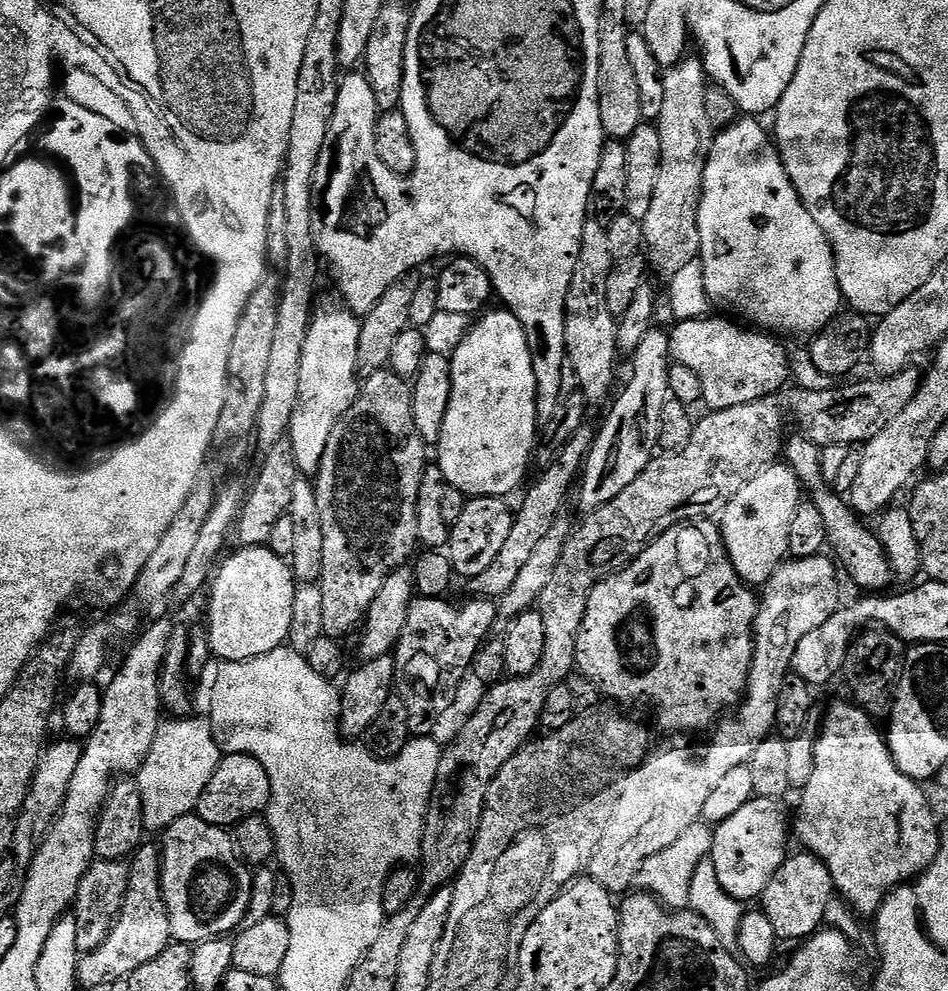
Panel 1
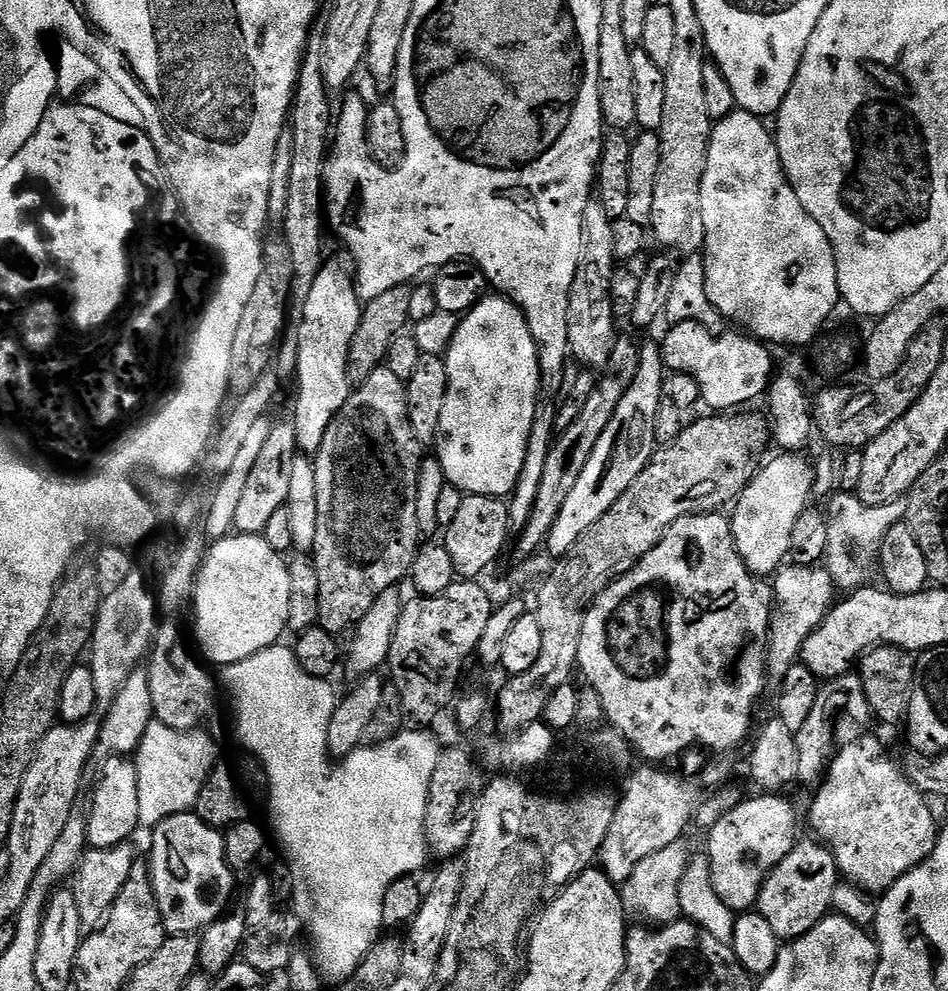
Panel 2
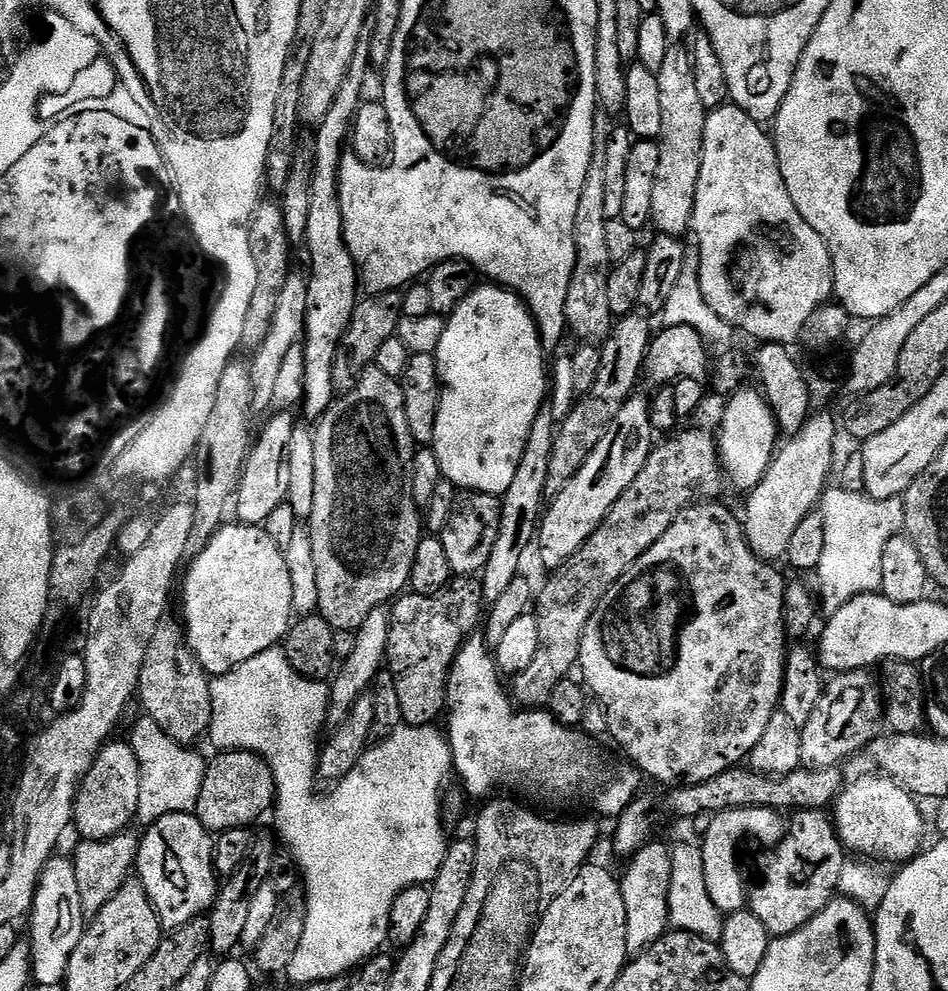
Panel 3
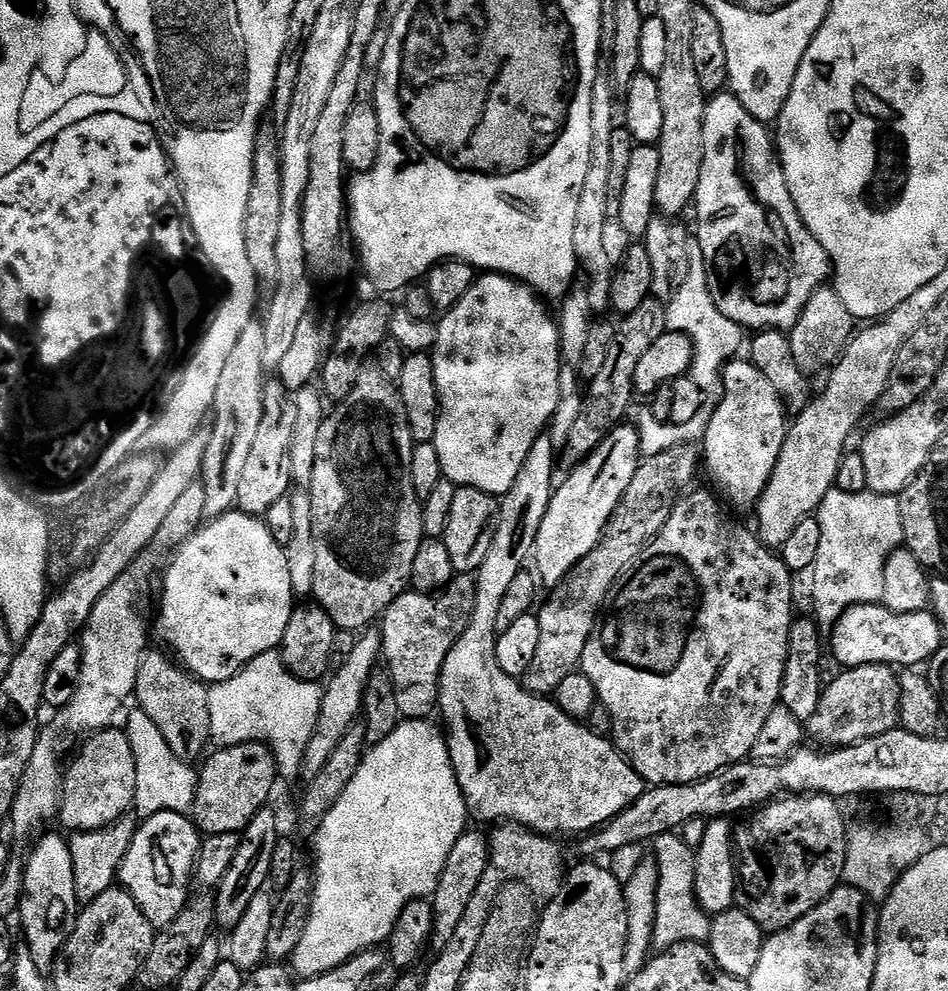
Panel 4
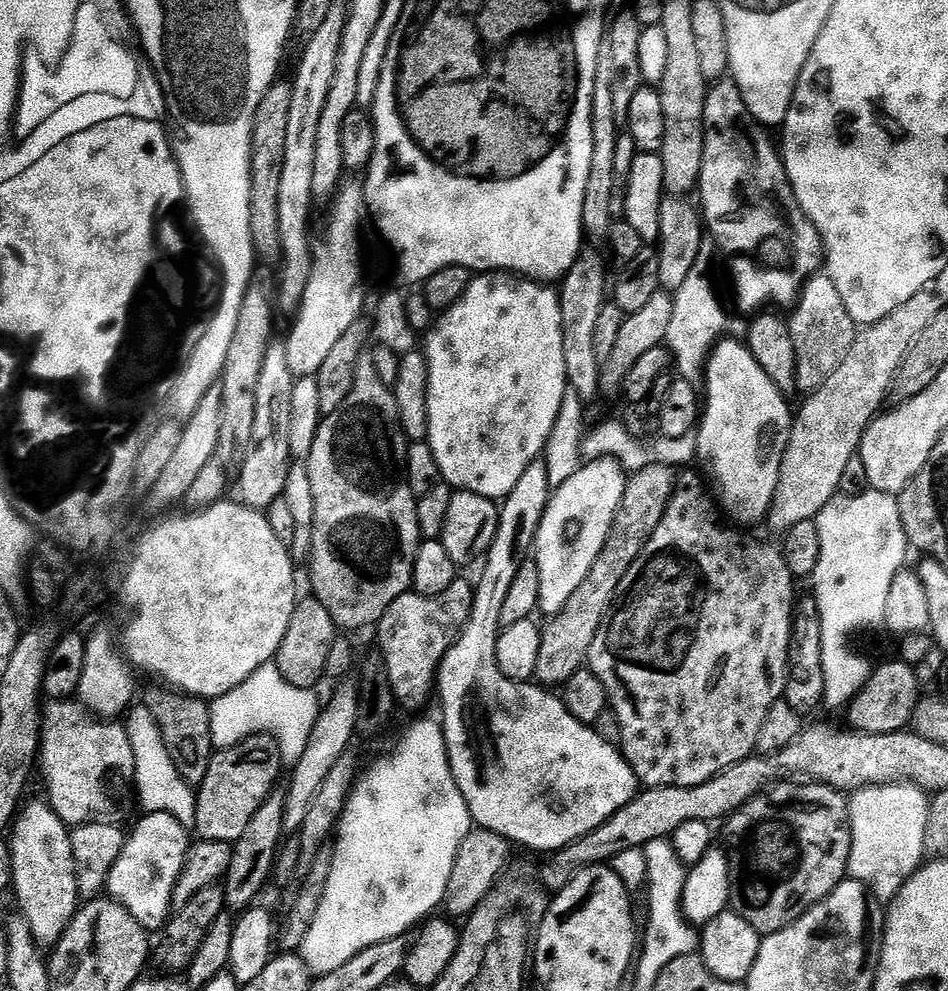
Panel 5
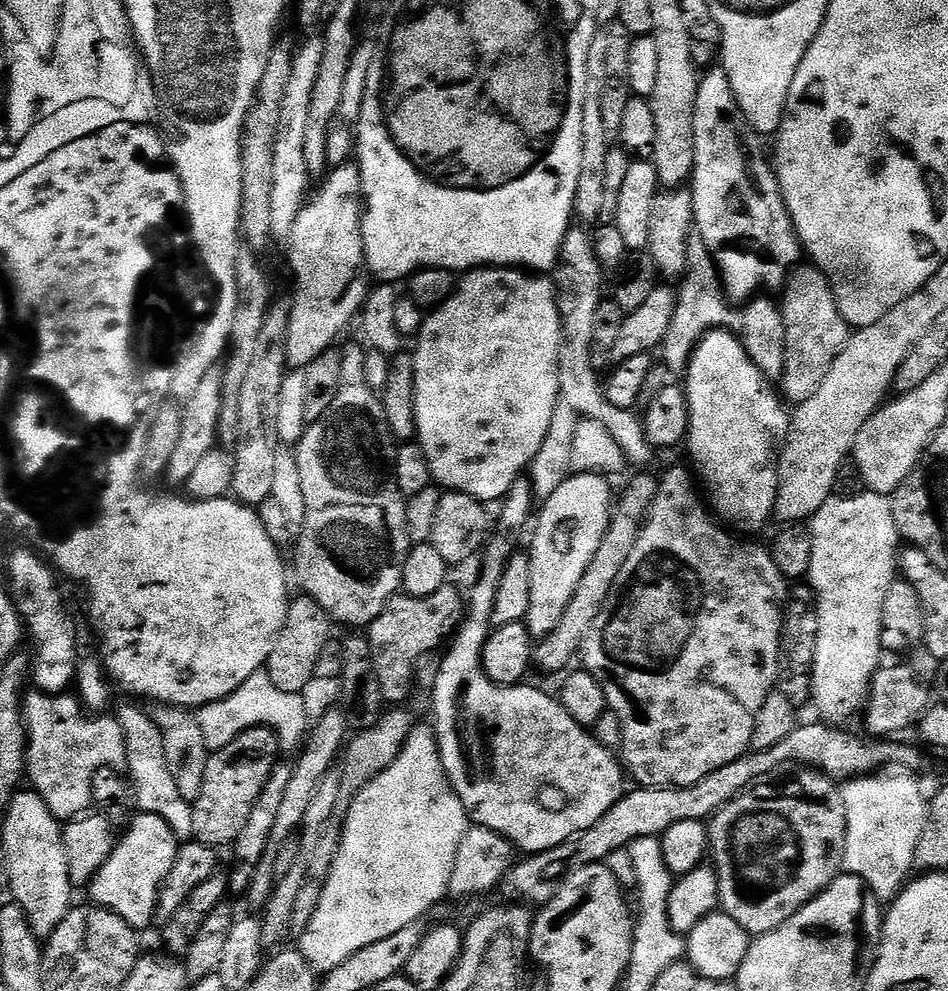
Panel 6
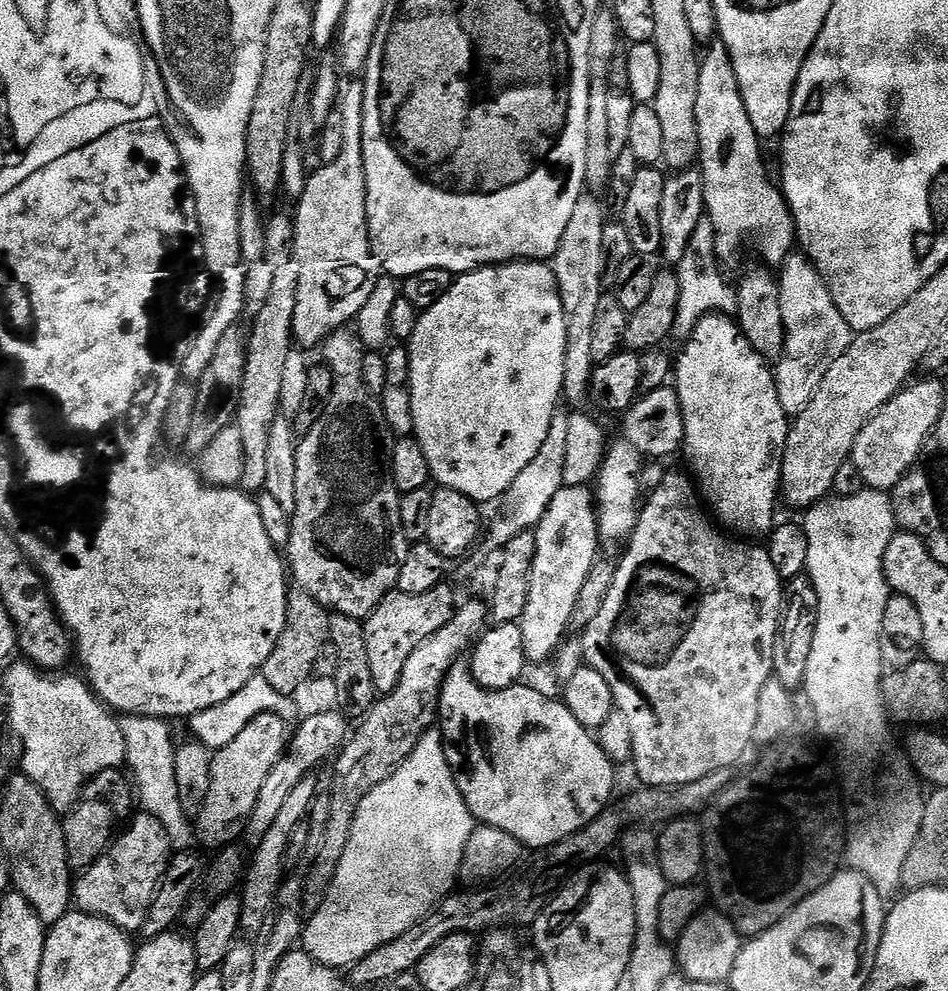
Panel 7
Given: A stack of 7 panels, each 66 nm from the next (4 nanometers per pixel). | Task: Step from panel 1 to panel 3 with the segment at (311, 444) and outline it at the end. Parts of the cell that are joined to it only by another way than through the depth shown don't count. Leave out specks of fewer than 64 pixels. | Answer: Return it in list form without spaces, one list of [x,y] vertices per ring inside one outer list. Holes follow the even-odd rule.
[[[371,27],[364,28],[362,38],[358,42],[358,50],[354,50],[354,58],[350,62],[346,78],[334,98],[334,106],[330,106],[326,118],[322,118],[322,122],[315,129],[316,142],[312,148],[313,152],[310,152],[312,181],[310,182],[310,219],[306,224],[306,249],[308,248],[308,260],[312,263],[312,272],[307,273],[308,301],[302,339],[306,358],[306,386],[302,411],[313,418],[323,416],[324,411],[337,399],[338,393],[332,373],[336,347],[340,345],[340,340],[346,334],[348,324],[355,313],[358,303],[356,288],[358,292],[362,284],[356,267],[356,259],[352,256],[350,240],[342,222],[340,163],[344,161],[346,155],[346,141],[352,131],[352,124],[356,121],[356,112],[365,99],[364,79],[367,78],[368,68],[370,69],[372,64],[371,37]]]

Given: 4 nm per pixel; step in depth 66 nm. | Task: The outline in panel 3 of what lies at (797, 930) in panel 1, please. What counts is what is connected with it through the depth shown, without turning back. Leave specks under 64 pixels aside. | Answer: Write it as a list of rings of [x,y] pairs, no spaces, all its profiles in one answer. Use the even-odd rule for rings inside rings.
[[[800,810],[795,813],[796,821],[787,825],[784,840],[773,850],[765,851],[764,861],[760,864],[760,877],[756,885],[747,889],[747,911],[754,913],[758,922],[766,926],[769,937],[789,936],[798,931],[810,918],[814,918],[837,895],[838,874],[846,859],[846,849],[836,832],[835,823],[824,817],[820,810]]]

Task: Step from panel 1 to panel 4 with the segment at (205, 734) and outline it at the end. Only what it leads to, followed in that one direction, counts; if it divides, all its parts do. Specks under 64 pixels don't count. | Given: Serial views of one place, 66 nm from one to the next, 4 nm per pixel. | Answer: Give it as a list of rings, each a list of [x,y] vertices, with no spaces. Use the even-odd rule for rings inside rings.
[[[144,720],[142,726],[144,742],[131,739],[135,770],[138,773],[135,778],[135,813],[137,811],[142,818],[164,812],[189,813],[197,792],[197,771],[187,761],[182,761],[173,754],[154,722]]]

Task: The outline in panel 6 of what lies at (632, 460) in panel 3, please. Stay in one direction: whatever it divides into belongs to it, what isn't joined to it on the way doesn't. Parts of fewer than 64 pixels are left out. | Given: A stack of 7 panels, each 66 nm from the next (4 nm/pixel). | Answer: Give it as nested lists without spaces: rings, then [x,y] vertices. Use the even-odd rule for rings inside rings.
[[[594,472],[572,474],[568,480],[562,482],[562,486],[558,487],[558,490],[555,490],[554,494],[550,494],[550,496],[543,501],[542,506],[544,506],[544,509],[542,509],[541,512],[539,509],[538,515],[535,517],[534,528],[536,524],[536,533],[532,536],[532,548],[530,547],[530,555],[532,557],[532,561],[530,562],[530,578],[532,579],[532,586],[530,588],[530,610],[528,611],[528,619],[526,621],[528,631],[532,633],[533,637],[543,638],[549,636],[554,630],[554,626],[558,626],[558,622],[562,618],[566,606],[574,598],[574,590],[578,586],[578,582],[582,582],[582,574],[586,574],[586,570],[590,566],[590,558],[594,558],[594,554],[598,554],[598,546],[602,546],[602,538],[606,534],[608,521],[612,519],[614,511],[614,492],[612,496],[611,486],[603,479],[605,479],[603,475]]]

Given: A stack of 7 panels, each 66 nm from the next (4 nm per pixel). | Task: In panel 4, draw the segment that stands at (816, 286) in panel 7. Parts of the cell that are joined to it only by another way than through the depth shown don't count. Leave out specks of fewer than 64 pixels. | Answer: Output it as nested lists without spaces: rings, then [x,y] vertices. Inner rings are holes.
[[[835,287],[819,288],[804,307],[800,320],[792,327],[788,336],[794,362],[798,362],[798,370],[802,370],[809,378],[815,378],[819,372],[827,373],[844,355],[857,328],[857,321],[852,319],[850,310],[846,310]]]

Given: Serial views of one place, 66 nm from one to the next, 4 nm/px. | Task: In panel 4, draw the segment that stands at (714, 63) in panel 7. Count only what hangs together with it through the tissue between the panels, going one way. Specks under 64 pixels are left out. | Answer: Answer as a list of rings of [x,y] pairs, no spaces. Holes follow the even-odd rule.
[[[725,90],[715,93],[705,103],[704,125],[702,126],[702,138],[704,139],[704,157],[702,158],[702,174],[698,178],[698,190],[694,201],[694,212],[696,208],[696,228],[694,224],[694,236],[698,241],[698,249],[705,258],[705,272],[708,275],[708,288],[710,298],[713,299],[714,306],[726,316],[733,320],[745,330],[791,330],[800,320],[800,315],[804,312],[804,307],[810,302],[810,298],[819,288],[825,287],[827,278],[830,276],[830,261],[828,252],[820,243],[816,236],[802,222],[798,210],[794,206],[794,198],[790,198],[790,190],[786,186],[786,174],[780,165],[779,155],[774,147],[773,137],[770,135],[763,123],[755,120],[742,106],[742,102],[731,91]]]

